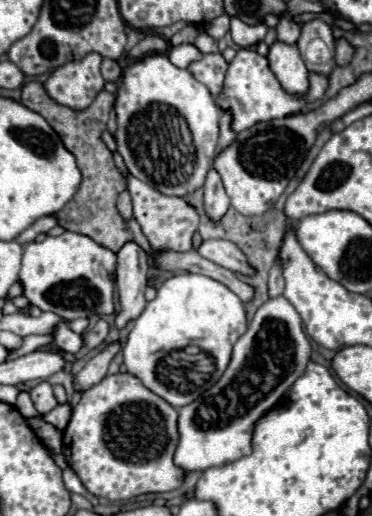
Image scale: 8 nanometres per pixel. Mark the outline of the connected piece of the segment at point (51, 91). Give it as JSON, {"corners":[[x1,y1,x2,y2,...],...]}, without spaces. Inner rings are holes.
{"corners":[[88,53,88,57,80,61,70,61,68,65,54,69,44,81,46,93,72,111,88,109,106,85,100,75,100,63,102,57,98,53]]}

